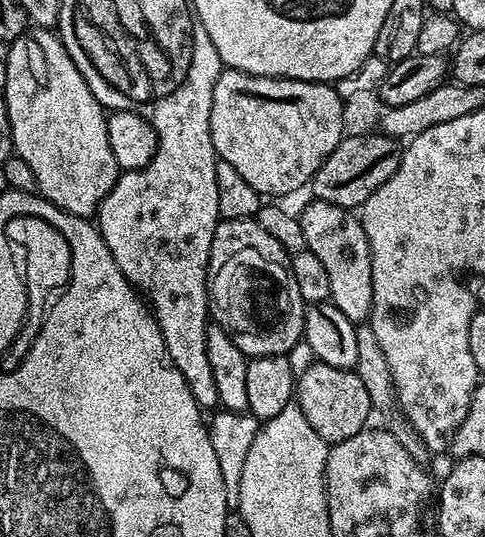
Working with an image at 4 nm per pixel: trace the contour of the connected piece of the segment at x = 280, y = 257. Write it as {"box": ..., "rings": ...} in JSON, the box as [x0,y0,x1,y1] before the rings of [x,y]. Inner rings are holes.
{"box":[207,218,305,359],"rings":[[[255,218],[220,221],[219,227],[213,232],[207,269],[207,297],[214,325],[220,326],[248,359],[288,355],[298,342],[304,341],[305,303],[301,292],[297,292],[297,280],[293,280],[289,255]]]}

